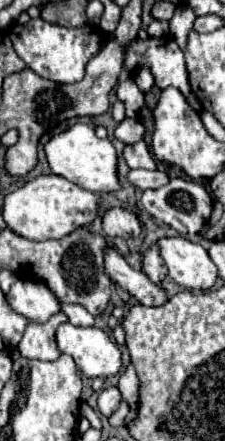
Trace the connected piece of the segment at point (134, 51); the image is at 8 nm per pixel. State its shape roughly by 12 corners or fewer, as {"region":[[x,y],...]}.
{"region":[[174,38],[130,44],[124,64],[130,74],[150,66],[156,86],[178,88],[194,110],[182,50]]}

